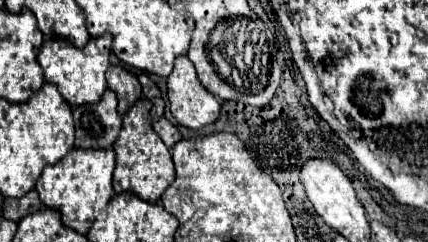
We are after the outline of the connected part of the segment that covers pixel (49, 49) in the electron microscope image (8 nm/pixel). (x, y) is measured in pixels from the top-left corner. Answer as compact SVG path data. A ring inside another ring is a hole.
M103 34L99 38L91 38L85 48L75 48L75 46L67 44L65 40L47 38L43 42L39 56L37 56L37 62L43 68L45 82L55 84L59 88L61 96L65 98L65 102L71 108L75 108L75 106L81 106L81 104L97 102L103 96L103 92L107 90L105 72L109 68L109 54L111 54L109 34Z

